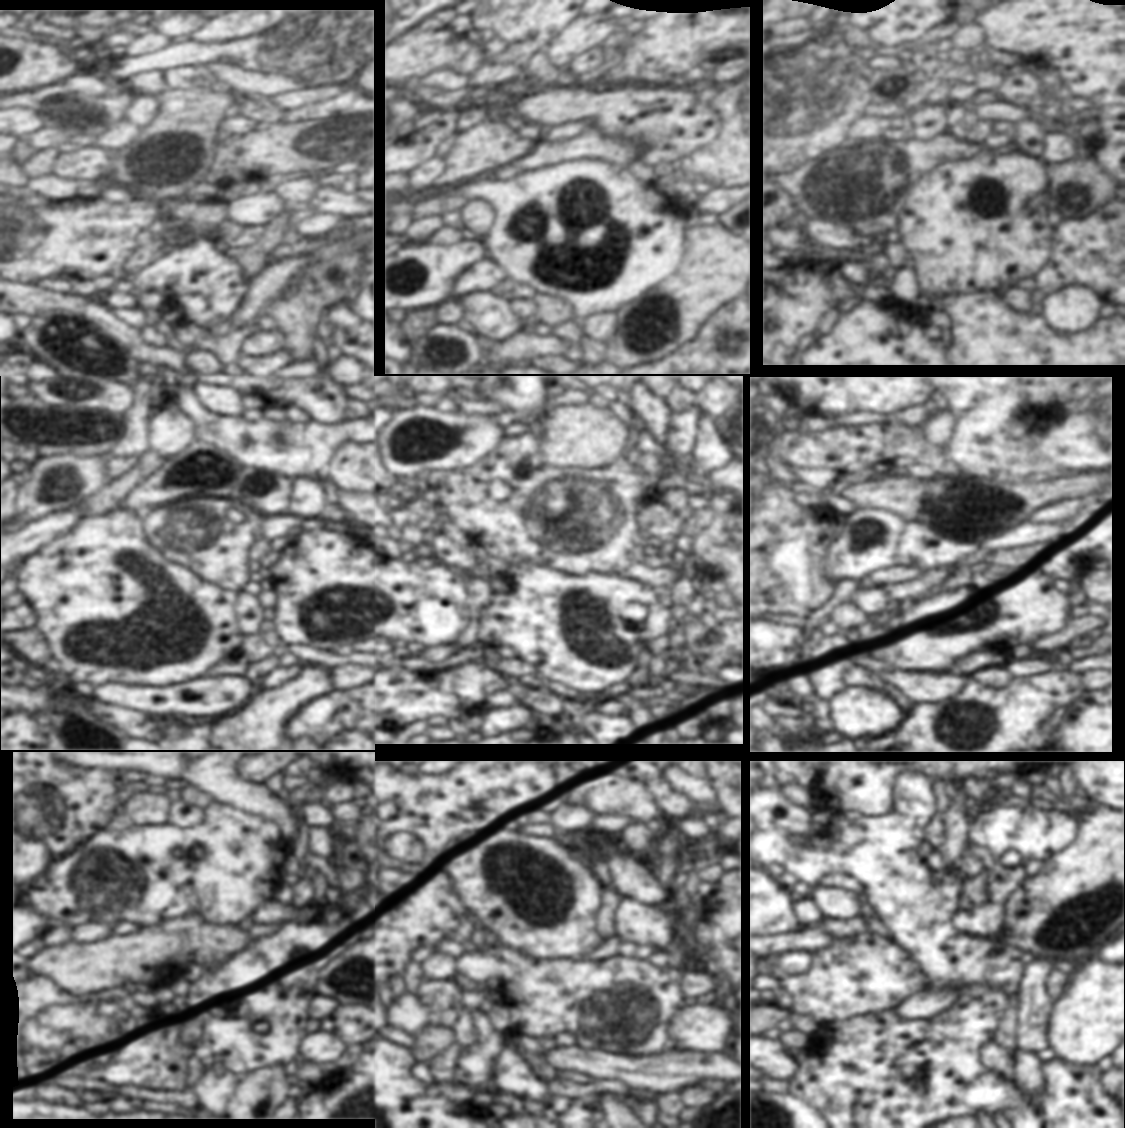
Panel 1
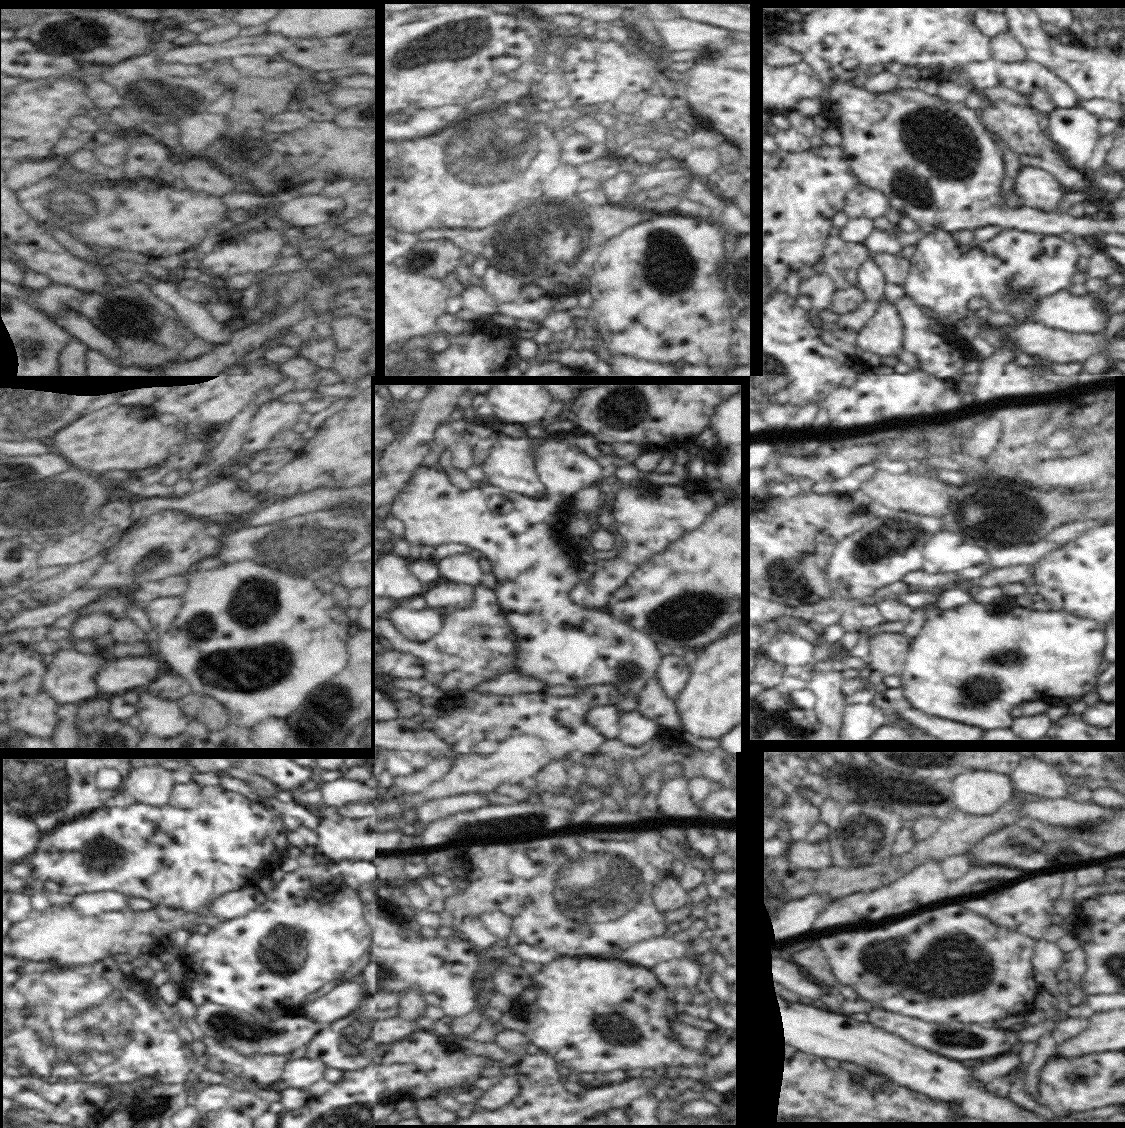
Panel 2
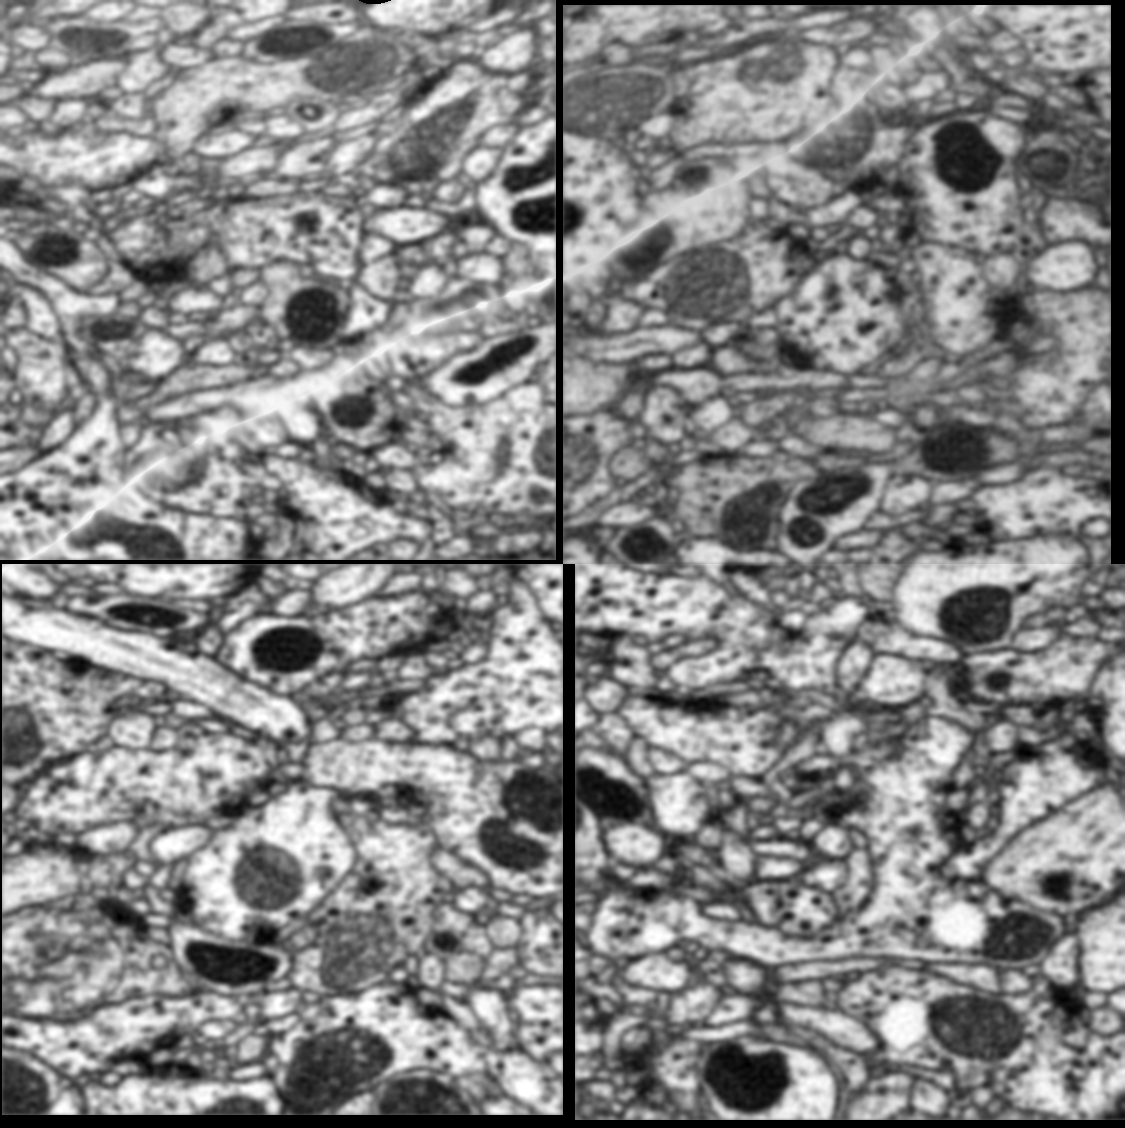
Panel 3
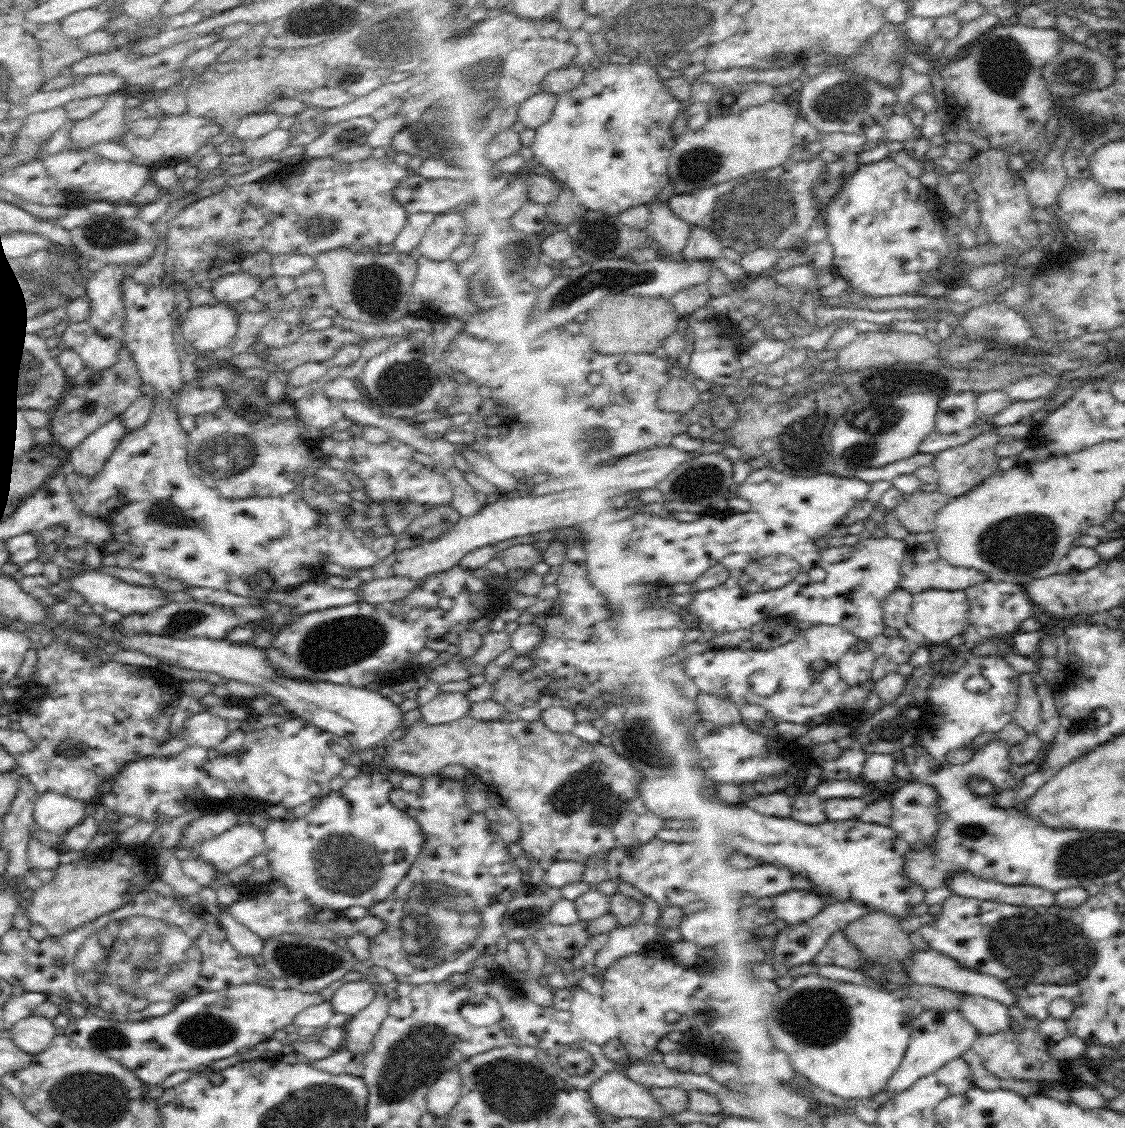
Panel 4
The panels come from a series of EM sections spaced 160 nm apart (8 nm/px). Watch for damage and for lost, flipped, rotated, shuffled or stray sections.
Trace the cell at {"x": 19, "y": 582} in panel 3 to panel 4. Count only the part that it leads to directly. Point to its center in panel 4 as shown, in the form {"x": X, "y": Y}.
{"x": 99, "y": 588}

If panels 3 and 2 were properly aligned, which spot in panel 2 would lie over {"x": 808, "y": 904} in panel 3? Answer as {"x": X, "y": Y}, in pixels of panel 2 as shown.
{"x": 424, "y": 624}

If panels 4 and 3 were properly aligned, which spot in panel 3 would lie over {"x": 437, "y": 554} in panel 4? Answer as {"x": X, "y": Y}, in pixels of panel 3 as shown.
{"x": 381, "y": 570}

